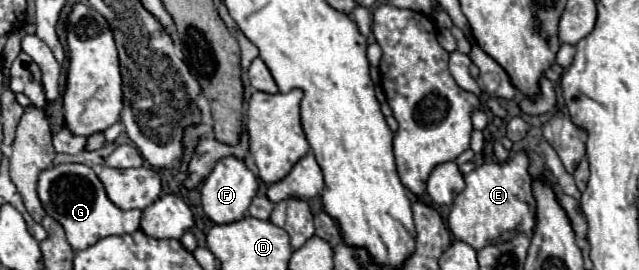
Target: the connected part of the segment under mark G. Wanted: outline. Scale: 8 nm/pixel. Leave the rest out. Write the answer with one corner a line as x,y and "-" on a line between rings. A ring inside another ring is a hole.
67,163
67,165
53,165
53,167
45,169
39,175
37,193
39,193
39,199
45,207
45,211
63,225
63,229
67,233
67,241
75,251
87,249
103,237
125,235
125,233
133,233
139,229
143,211
141,209
123,211
123,209
115,207
109,201
109,197
105,195
105,189
103,189
101,181
97,179
95,171
87,165
69,165

